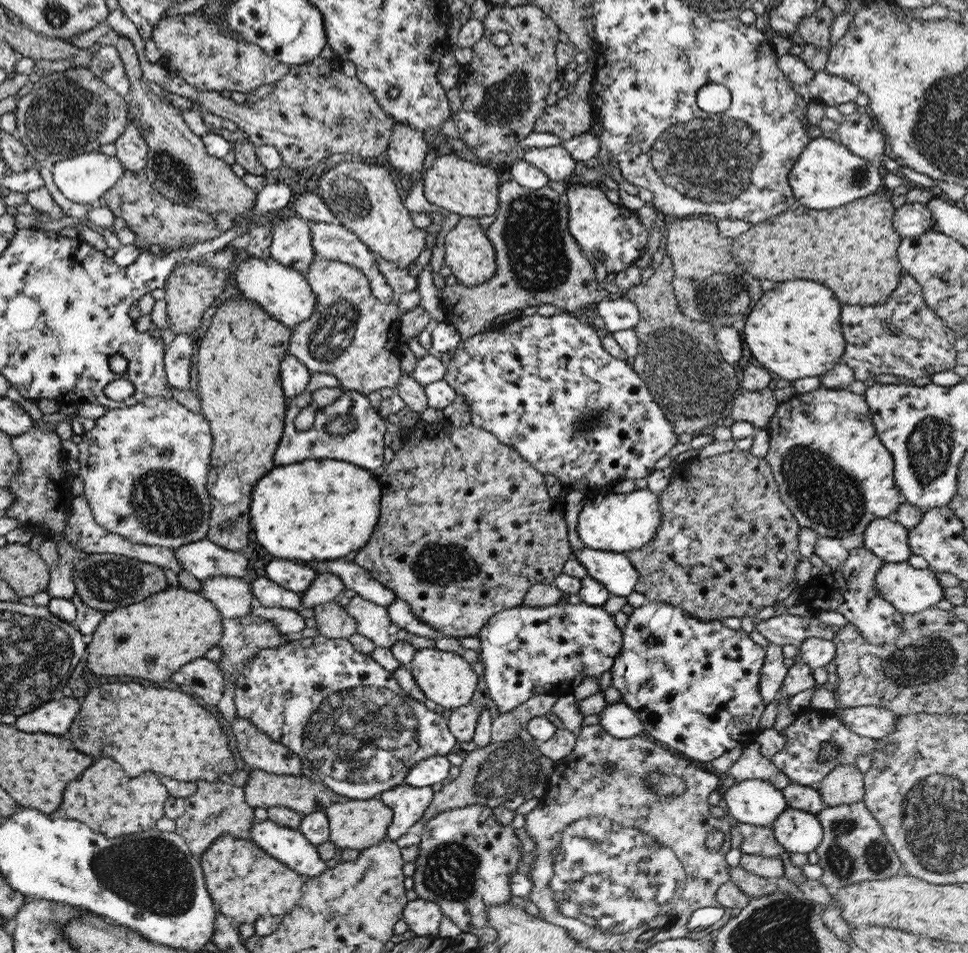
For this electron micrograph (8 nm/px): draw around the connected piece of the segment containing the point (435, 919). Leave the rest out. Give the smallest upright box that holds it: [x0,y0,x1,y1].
[402,900,441,936]

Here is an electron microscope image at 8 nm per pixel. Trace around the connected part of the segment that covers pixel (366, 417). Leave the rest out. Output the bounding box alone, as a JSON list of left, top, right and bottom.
[273,372,386,473]

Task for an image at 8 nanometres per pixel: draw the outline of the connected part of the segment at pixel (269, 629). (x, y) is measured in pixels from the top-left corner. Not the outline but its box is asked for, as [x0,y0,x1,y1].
[216,611,290,722]

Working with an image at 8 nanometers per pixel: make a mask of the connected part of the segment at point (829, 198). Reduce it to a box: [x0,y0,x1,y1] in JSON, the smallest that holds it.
[787,135,882,210]

